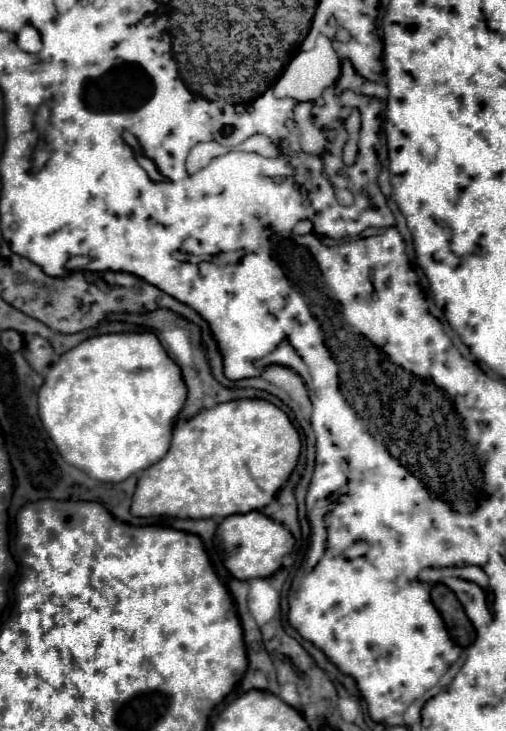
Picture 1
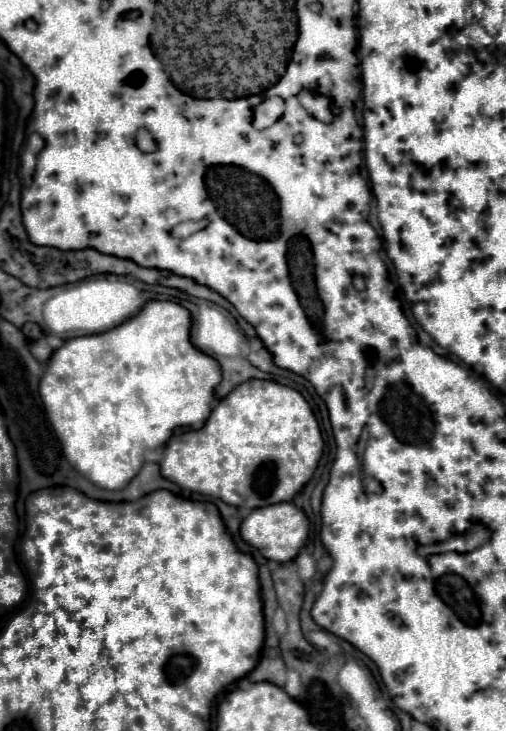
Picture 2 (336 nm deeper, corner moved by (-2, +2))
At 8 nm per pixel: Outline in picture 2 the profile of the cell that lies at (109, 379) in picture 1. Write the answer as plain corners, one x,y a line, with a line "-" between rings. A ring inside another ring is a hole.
151,301
151,303
147,303
135,315
135,319
129,319
129,321
121,323
119,327
115,327
115,329
111,329
107,333
97,333
97,335
85,335
85,337
67,339
63,343
63,347
59,347
51,355
49,365
47,365
47,371
45,371
45,375
41,377
41,383
39,383
39,395
41,395
41,401
45,405
45,413
49,417
49,423
53,425
55,435
61,441
61,447
63,447
63,453
65,453
67,461
79,473
83,473
85,479
89,479
97,487
109,489
109,491
117,491
117,489
123,489
139,473
139,469
143,465
143,453
149,451
149,449
163,447
167,443
167,437
171,437
171,433
173,433
175,427
187,425
187,427
199,429
199,425
203,425
203,421
207,419
207,413
211,413
211,405
209,403
213,401
213,389
219,385
219,381
221,381
219,363
213,357
209,357
205,353
199,353
189,343
189,311
183,309
177,303
171,303
171,301

